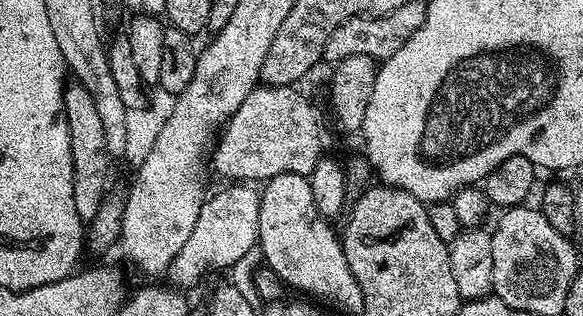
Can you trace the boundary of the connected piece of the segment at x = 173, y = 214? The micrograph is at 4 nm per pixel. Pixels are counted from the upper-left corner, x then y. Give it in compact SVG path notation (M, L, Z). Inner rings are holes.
M196 69L195 78L191 78L191 82L182 92L176 93L174 100L177 101L174 102L169 117L162 122L161 129L158 130L157 137L149 148L149 153L142 158L141 165L137 168L137 177L134 178L133 185L125 196L119 249L121 248L122 254L139 271L153 276L149 278L161 278L168 273L175 254L183 250L183 242L187 242L187 238L191 238L191 230L195 230L199 210L207 196L207 191L205 192L204 186L201 185L201 171L207 168L207 157L210 155L211 145L219 129L229 123L235 110L239 110L239 106L254 90L251 86L239 86L239 84L241 82L235 82L235 84L213 82L209 80L207 70Z

